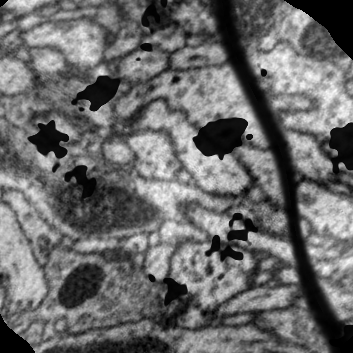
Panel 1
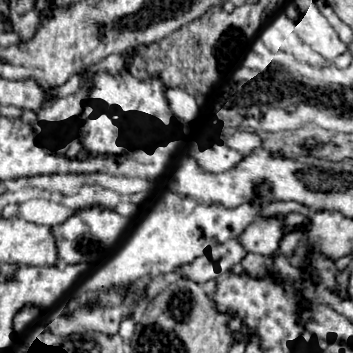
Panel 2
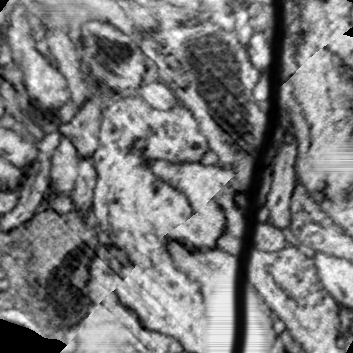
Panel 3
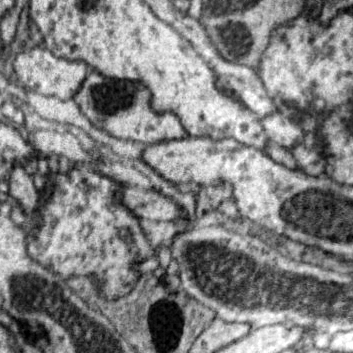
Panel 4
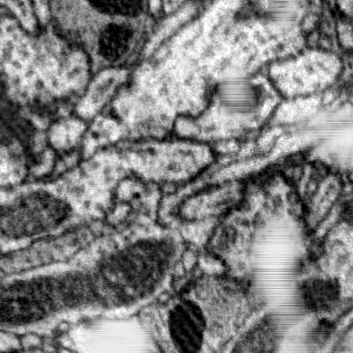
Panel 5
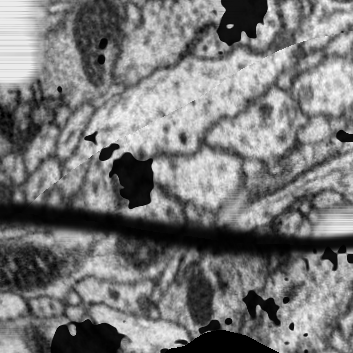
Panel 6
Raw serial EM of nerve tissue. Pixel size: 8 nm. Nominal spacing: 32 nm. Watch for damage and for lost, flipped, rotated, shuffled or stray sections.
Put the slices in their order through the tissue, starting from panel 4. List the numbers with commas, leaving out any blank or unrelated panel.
4, 5, 2, 1, 6, 3

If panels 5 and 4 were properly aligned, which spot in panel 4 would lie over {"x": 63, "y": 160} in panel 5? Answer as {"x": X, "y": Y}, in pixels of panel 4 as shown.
{"x": 289, "y": 160}

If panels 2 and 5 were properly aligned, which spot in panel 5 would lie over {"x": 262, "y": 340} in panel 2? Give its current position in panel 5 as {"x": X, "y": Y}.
{"x": 27, "y": 42}

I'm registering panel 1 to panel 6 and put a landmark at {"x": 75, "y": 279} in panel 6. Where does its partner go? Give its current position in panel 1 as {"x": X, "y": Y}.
{"x": 6, "y": 182}

